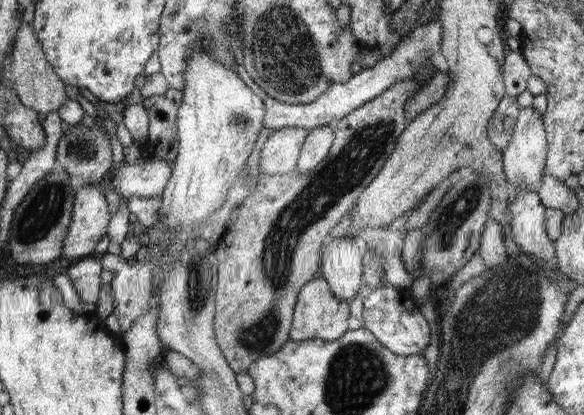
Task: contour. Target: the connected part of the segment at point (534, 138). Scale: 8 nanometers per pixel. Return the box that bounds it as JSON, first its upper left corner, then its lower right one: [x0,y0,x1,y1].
[500,106,547,190]

